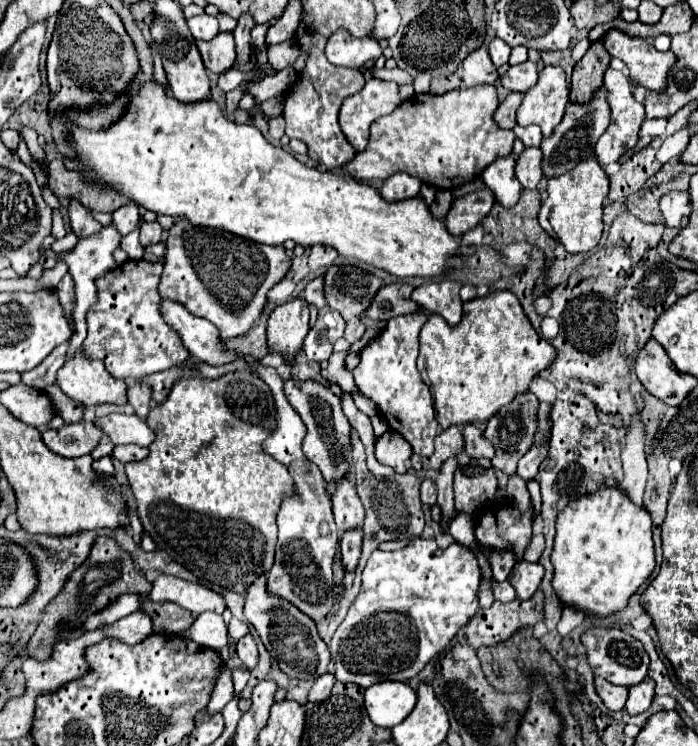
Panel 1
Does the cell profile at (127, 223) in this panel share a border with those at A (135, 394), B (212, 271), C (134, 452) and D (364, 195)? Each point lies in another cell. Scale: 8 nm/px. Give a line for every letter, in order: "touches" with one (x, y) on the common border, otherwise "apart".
A: apart
B: apart
C: apart
D: touches (137, 204)

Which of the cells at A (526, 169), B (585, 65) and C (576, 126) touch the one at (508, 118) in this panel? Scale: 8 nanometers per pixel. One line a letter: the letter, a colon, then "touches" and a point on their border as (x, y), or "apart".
A: apart
B: apart
C: apart

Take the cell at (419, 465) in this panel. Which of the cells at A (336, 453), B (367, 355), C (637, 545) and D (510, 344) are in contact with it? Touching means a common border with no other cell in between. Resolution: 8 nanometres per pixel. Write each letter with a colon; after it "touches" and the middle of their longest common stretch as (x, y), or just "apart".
A: apart
B: touches (433, 450)
C: apart
D: touches (450, 427)

